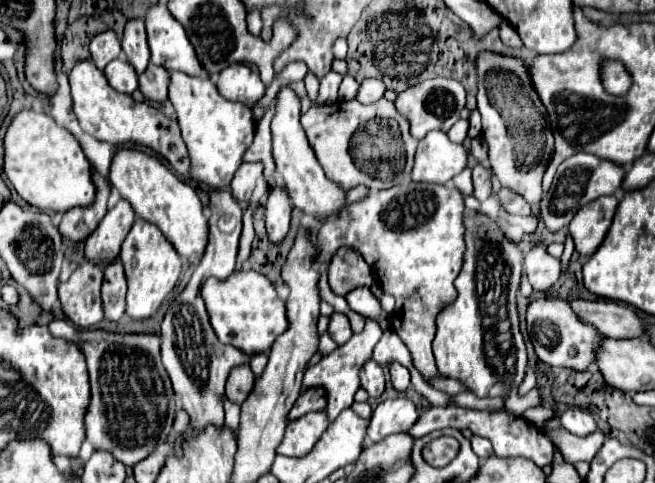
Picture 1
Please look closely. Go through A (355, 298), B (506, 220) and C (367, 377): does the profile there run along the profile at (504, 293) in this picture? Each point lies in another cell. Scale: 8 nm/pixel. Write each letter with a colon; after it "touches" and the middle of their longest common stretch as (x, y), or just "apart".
A: apart
B: touches (504, 235)
C: apart

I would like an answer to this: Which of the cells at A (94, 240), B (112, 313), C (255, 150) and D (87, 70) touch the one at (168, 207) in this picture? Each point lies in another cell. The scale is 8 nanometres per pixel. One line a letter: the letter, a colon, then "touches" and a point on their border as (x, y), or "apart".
A: touches (130, 206)
B: apart
C: apart
D: touches (179, 176)

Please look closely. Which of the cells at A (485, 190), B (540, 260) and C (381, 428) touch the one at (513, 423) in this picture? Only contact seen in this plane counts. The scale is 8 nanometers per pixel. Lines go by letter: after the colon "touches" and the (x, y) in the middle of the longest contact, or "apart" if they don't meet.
A: apart
B: apart
C: touches (415, 422)

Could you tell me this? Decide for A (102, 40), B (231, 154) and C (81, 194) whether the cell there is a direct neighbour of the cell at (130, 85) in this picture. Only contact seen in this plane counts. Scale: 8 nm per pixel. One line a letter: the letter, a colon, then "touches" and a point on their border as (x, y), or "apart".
A: touches (110, 62)
B: apart
C: apart

